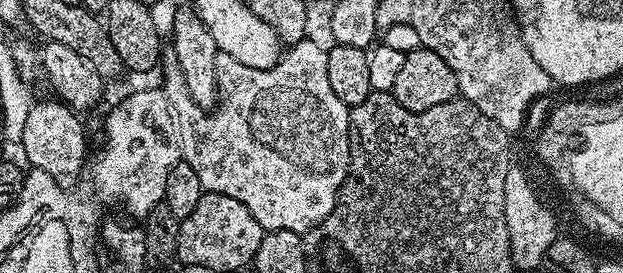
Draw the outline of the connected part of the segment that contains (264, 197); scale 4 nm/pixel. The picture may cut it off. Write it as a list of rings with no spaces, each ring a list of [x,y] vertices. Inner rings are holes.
[[[307,37],[287,46],[278,63],[268,69],[252,69],[248,65],[240,65],[236,57],[220,53],[216,57],[218,105],[209,113],[192,101],[177,62],[163,62],[160,67],[166,78],[164,90],[170,110],[178,124],[181,162],[192,165],[196,177],[200,177],[203,192],[236,197],[236,201],[240,201],[240,205],[244,205],[244,209],[260,221],[263,232],[305,233],[319,227],[324,217],[332,213],[338,200],[338,190],[350,171],[350,108],[336,97],[328,82],[327,48],[313,43],[312,39]]]

